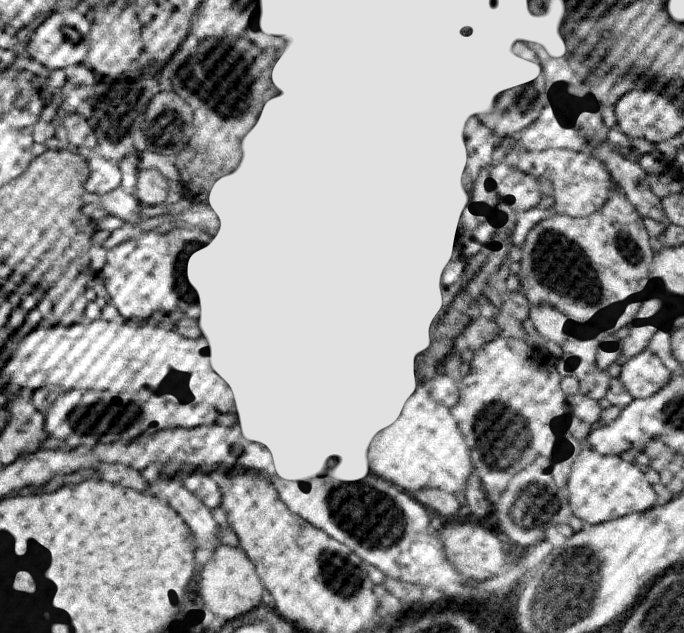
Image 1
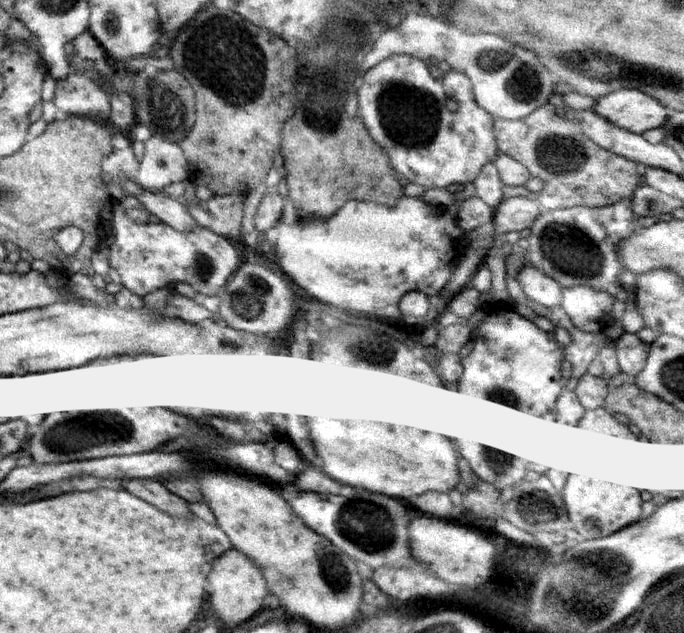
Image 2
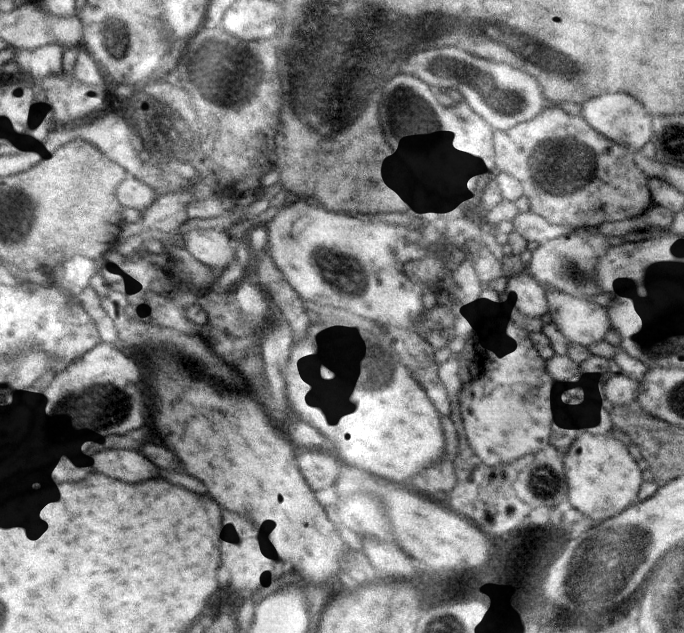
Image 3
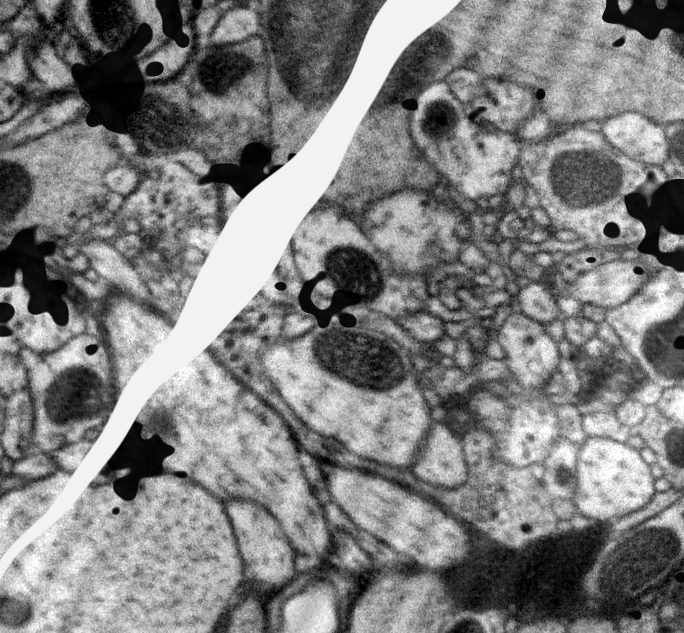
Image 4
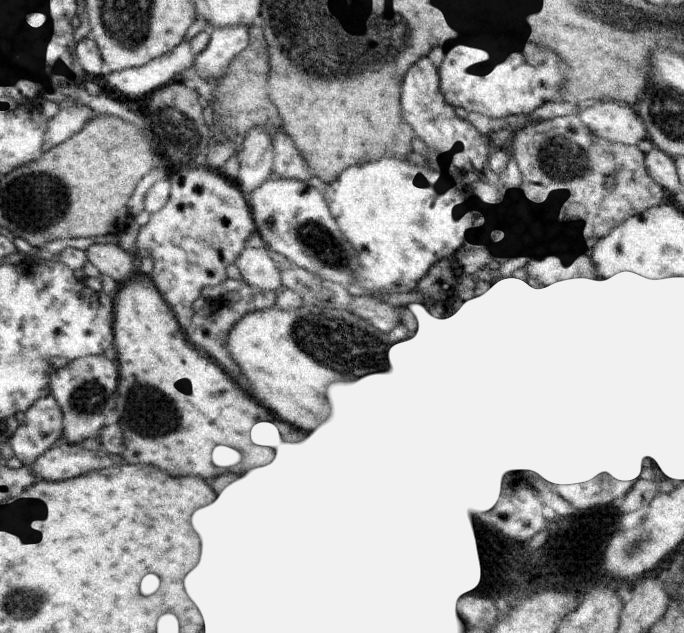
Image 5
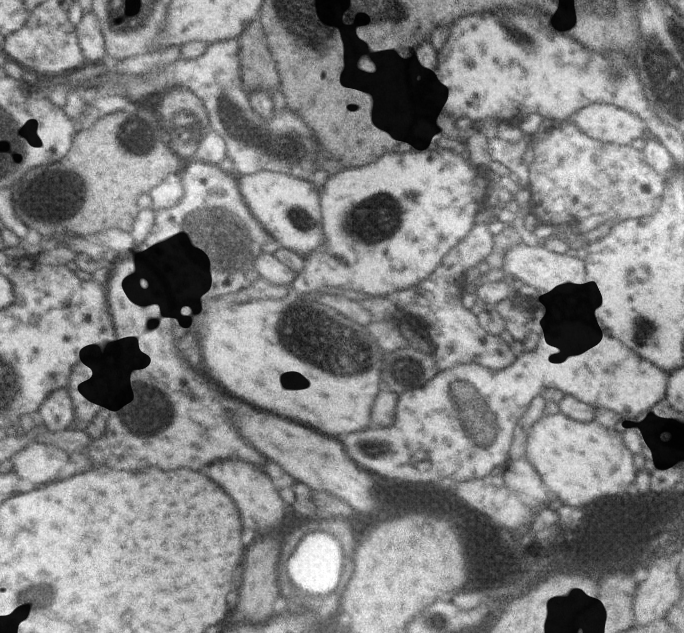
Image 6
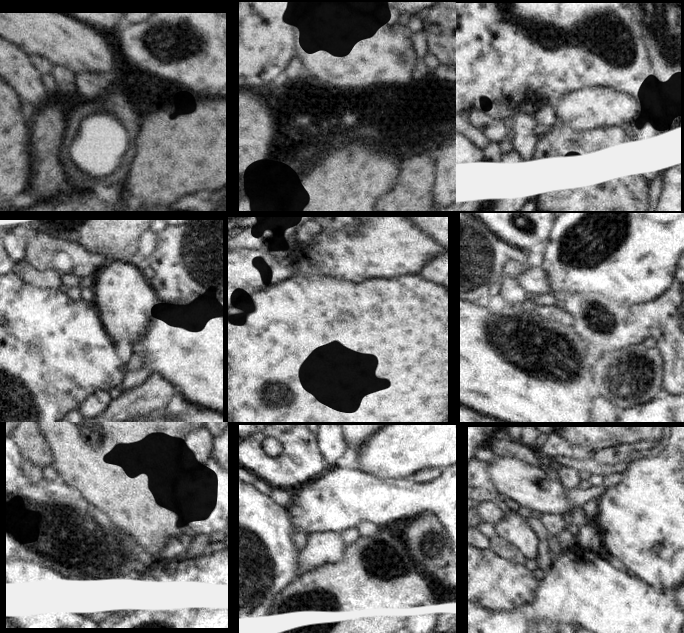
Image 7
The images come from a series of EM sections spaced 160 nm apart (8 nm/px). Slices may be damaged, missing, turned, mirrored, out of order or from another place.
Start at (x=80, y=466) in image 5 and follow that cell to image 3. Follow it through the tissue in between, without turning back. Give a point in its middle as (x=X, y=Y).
(x=127, y=465)

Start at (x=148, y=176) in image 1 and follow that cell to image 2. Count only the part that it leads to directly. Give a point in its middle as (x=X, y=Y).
(x=161, y=162)

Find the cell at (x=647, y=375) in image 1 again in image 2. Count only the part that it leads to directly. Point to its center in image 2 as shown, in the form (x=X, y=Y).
(x=632, y=353)

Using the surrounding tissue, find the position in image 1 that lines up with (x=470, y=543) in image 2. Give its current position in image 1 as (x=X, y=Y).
(x=471, y=535)

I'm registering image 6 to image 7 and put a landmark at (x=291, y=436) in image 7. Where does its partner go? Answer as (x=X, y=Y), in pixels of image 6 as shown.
(x=53, y=19)

